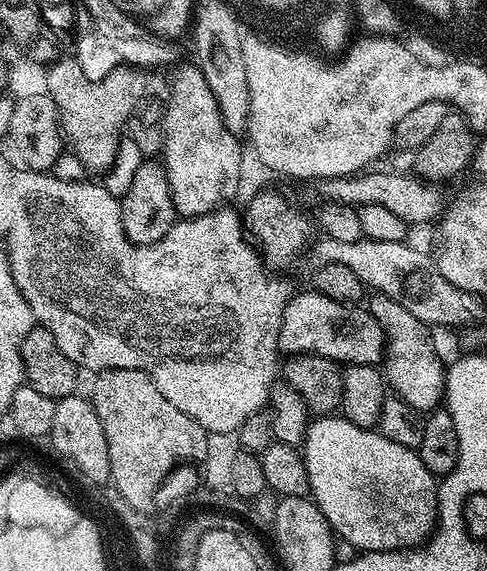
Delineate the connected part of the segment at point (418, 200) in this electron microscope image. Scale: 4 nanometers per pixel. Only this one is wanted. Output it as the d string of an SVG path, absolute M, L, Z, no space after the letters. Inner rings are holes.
M374 171L354 173L351 177L331 177L324 182L325 197L331 201L338 201L341 205L360 207L363 205L378 205L387 207L387 211L395 211L399 219L403 219L410 226L421 225L424 221L436 222L443 212L441 193L436 184L427 183L426 178L405 174L381 174ZM429 184L429 185L425 185Z

